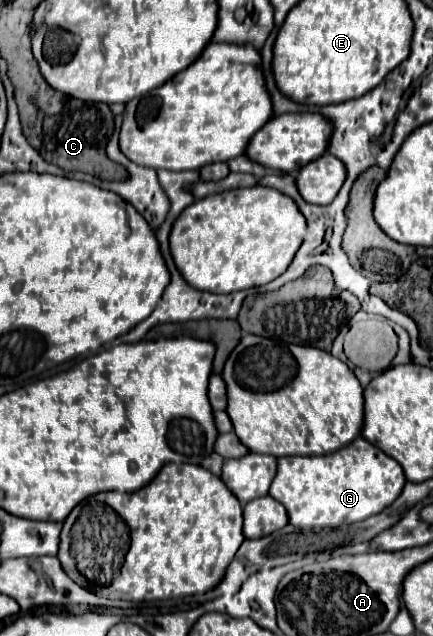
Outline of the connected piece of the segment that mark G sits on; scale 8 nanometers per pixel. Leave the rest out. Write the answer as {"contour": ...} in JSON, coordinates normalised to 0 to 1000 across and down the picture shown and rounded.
{"contour":[[[820,689],[811,698],[797,704],[755,714],[755,717],[663,717],[663,720],[640,720],[640,745],[626,758],[621,780],[630,780],[640,789],[649,789],[663,802],[667,821],[686,830],[778,830],[792,821],[815,824],[834,821],[898,792],[926,777],[935,764],[935,745],[926,733],[898,720],[889,711],[880,711],[871,701],[848,695],[843,689]]]}

